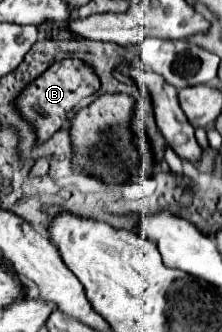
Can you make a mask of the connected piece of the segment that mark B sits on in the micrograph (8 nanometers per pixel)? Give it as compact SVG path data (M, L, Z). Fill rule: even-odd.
M64 59L54 63L44 75L40 75L36 81L32 81L32 85L26 87L26 93L22 93L18 97L18 111L34 123L36 133L40 143L46 141L48 137L52 137L58 129L62 129L68 113L88 101L90 97L94 97L100 89L100 79L96 77L96 73L92 71L92 67L88 67L86 63L82 63L80 59Z

